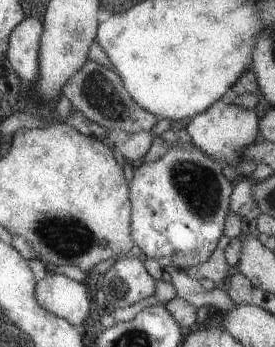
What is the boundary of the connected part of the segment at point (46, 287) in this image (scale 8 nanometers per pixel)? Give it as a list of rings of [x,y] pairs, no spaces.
[[[53,273],[37,280],[35,298],[37,304],[46,312],[63,318],[69,324],[81,326],[89,312],[85,286],[63,274]]]

